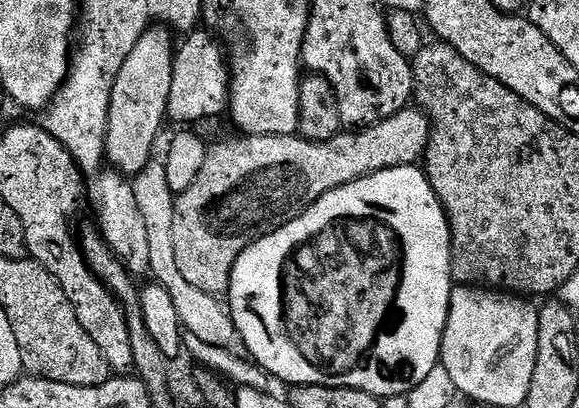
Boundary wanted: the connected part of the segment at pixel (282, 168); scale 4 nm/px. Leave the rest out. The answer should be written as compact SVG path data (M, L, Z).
M407 108L396 112L396 116L392 116L388 120L378 122L374 126L364 126L355 129L353 132L343 132L337 134L330 142L309 142L306 138L298 134L281 134L280 136L238 136L238 139L232 142L218 142L215 146L211 145L206 152L206 159L201 165L200 172L196 175L196 180L192 181L192 186L177 195L174 200L174 215L172 216L172 249L176 251L176 264L180 268L184 280L188 280L188 284L192 284L192 288L200 288L200 292L208 292L215 296L222 296L230 289L230 281L232 280L232 272L238 257L243 254L256 240L260 240L266 234L271 234L274 230L279 230L284 224L288 224L292 220L296 220L305 210L312 204L316 204L316 200L320 200L320 196L324 196L328 192L332 192L336 188L340 188L344 184L352 184L357 178L363 178L369 174L375 174L381 170L388 168L400 168L401 166L413 166L423 161L426 149L430 143L431 125L429 118L418 108Z

